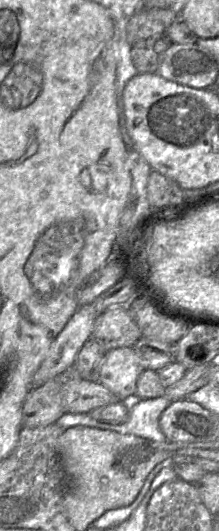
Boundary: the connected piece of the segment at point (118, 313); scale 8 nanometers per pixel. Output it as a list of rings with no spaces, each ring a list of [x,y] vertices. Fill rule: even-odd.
[[[114,306],[97,317],[91,338],[104,350],[133,347],[142,332],[125,306]]]

